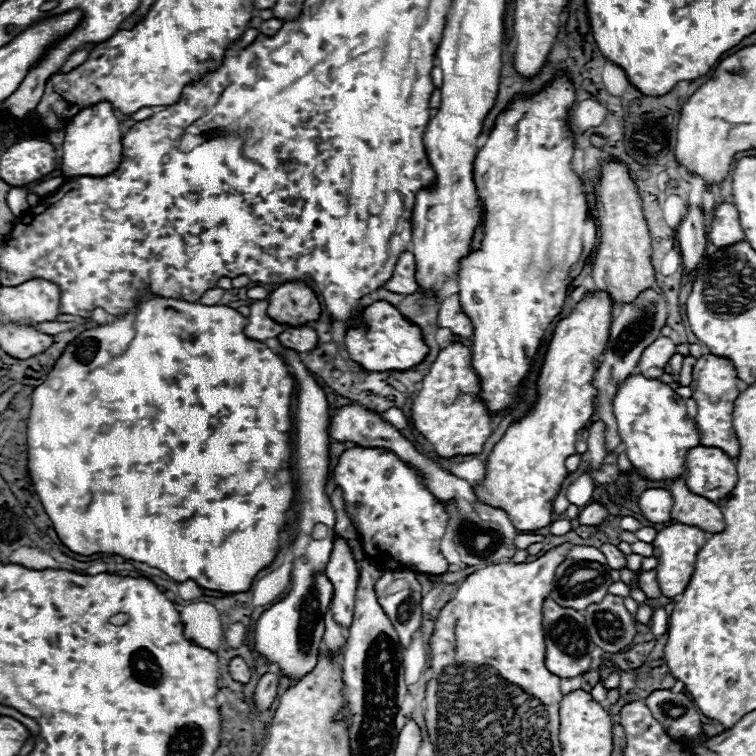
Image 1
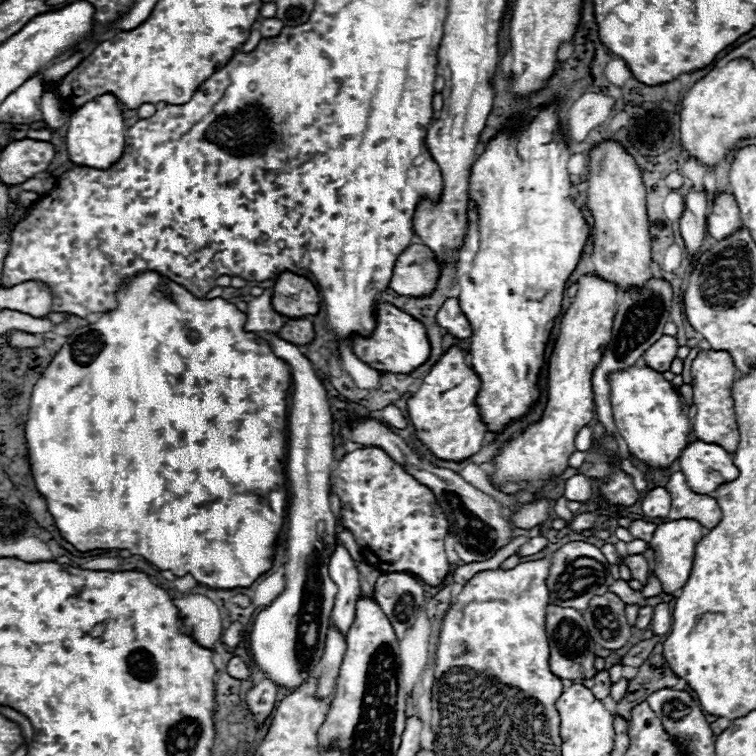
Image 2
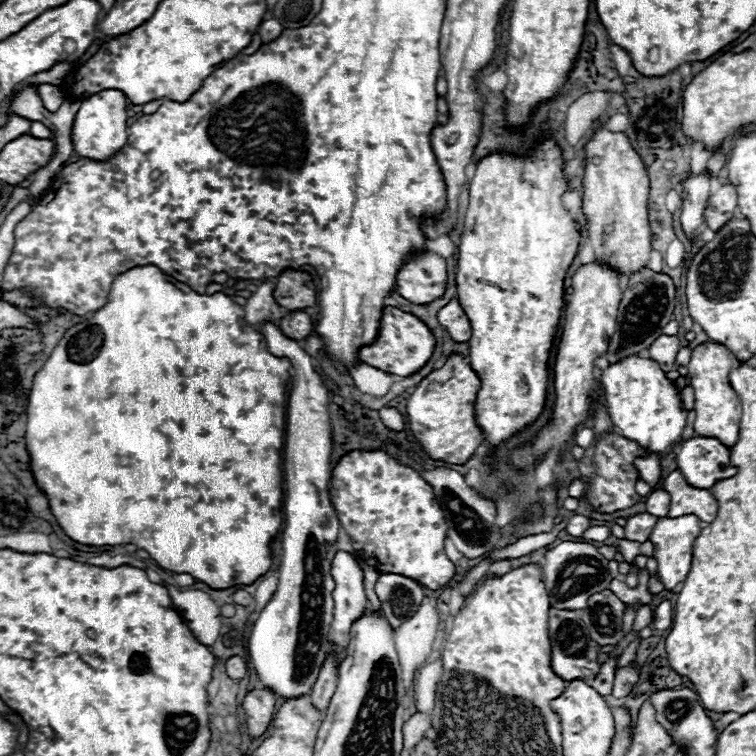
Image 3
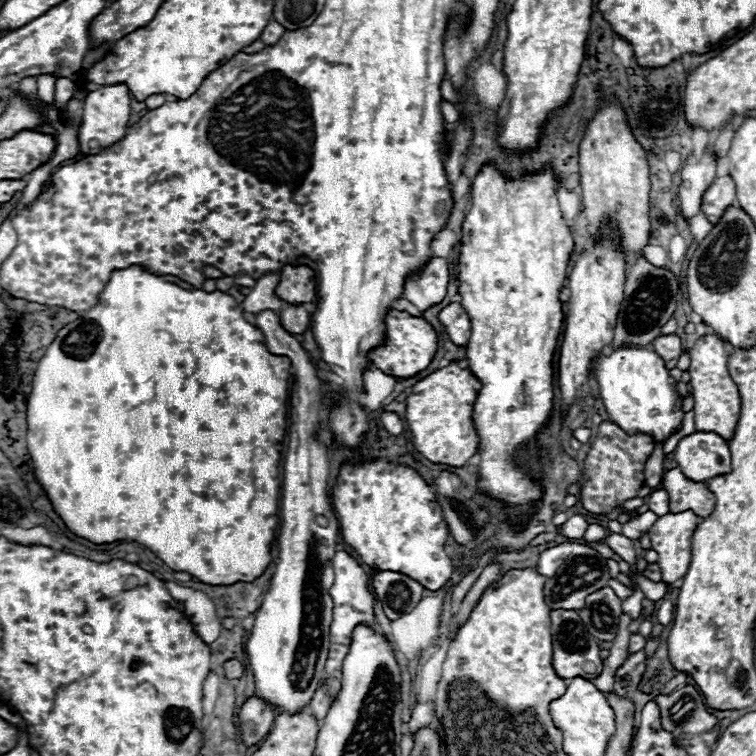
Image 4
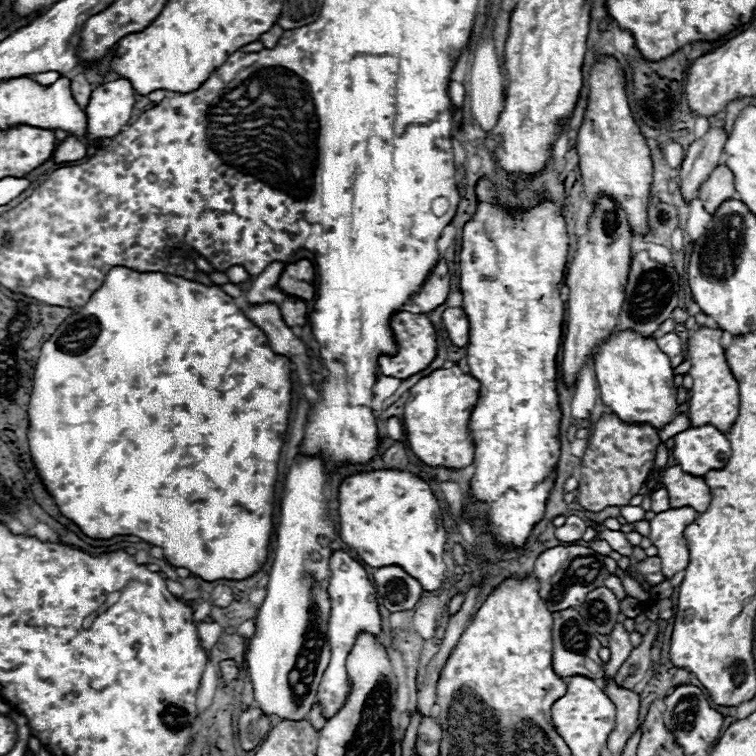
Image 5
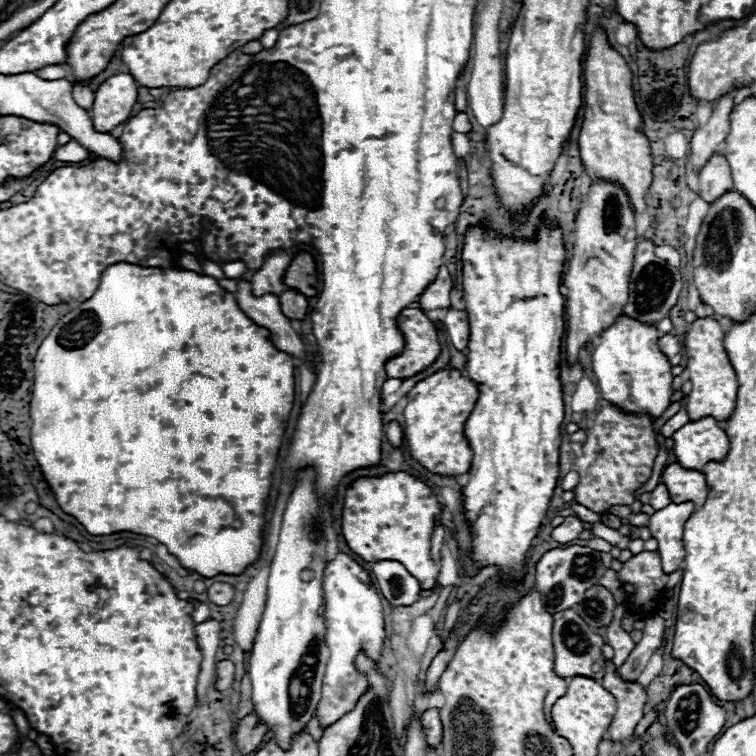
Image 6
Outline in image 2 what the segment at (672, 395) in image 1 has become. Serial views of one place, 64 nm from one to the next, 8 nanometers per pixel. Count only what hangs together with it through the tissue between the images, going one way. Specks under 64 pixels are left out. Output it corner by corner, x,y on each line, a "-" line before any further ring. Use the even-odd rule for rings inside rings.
638,364
626,370
610,372
608,384
614,424
620,436
626,440
632,458
644,460
650,468
668,468
694,440
690,434
692,426
688,420
688,408
684,408
678,390
664,380
662,372

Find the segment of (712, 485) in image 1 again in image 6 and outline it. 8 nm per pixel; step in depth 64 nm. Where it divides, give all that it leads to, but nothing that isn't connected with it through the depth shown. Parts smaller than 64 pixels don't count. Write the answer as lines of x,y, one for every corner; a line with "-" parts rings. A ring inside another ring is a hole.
712,416
688,420
672,440
678,462
688,470
702,470
706,462
722,460
728,452
728,436

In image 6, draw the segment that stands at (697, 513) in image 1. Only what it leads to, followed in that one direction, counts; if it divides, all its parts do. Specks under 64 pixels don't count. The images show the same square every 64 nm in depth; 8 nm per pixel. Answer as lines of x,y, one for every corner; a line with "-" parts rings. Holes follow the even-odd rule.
672,462
664,468
662,482
676,504
680,504
680,500
692,500
696,506
700,506
708,496
706,476
700,470
682,468
678,462

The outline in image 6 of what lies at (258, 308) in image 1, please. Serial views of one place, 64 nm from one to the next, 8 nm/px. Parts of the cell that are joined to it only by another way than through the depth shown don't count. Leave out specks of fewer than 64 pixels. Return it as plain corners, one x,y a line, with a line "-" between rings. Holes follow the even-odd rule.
276,250
264,258
264,264
260,270
252,274
252,294
262,296
264,292
284,292
284,272
290,266
290,256
284,250

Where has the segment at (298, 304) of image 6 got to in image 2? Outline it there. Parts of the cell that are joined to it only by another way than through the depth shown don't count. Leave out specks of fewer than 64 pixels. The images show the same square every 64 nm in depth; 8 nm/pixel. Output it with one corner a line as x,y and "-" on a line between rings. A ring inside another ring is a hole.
288,318
286,324
280,328
278,336
296,344
296,346
302,346
302,344
312,342
314,328
308,318

